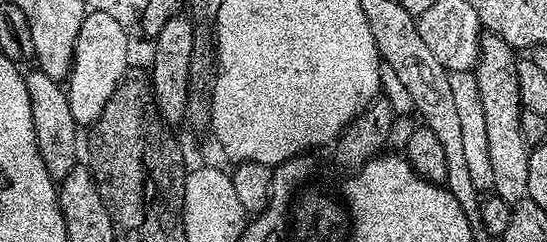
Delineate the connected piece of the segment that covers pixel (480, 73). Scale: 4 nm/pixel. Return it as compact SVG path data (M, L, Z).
M487 35L479 43L479 62L473 76L485 111L485 131L489 134L489 163L493 166L493 193L506 205L516 206L528 200L529 191L529 146L521 135L521 87L517 83L520 58L509 43L494 35Z

